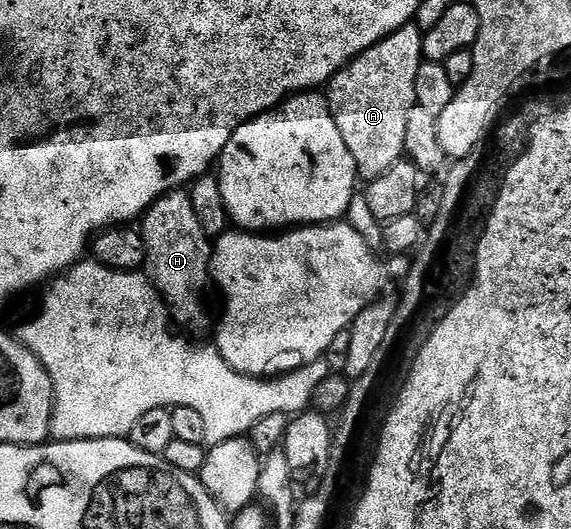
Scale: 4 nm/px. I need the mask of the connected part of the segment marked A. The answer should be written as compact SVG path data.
M415 23L393 31L360 57L354 57L329 82L329 104L337 131L341 131L341 139L345 139L345 147L353 155L356 174L364 182L385 175L404 156L409 115L416 106L417 71L425 60L423 34Z

